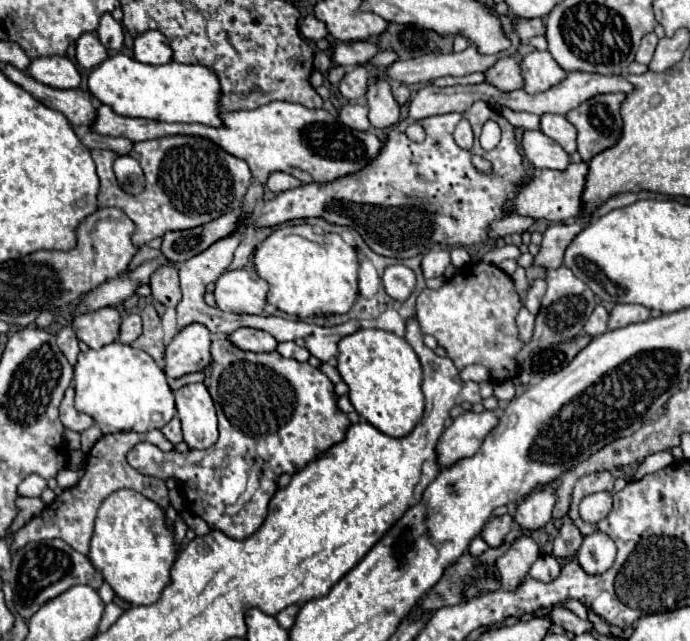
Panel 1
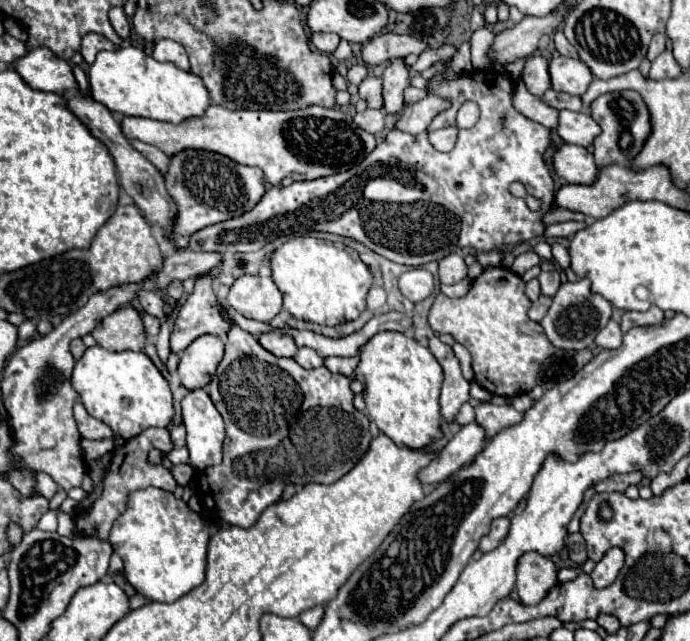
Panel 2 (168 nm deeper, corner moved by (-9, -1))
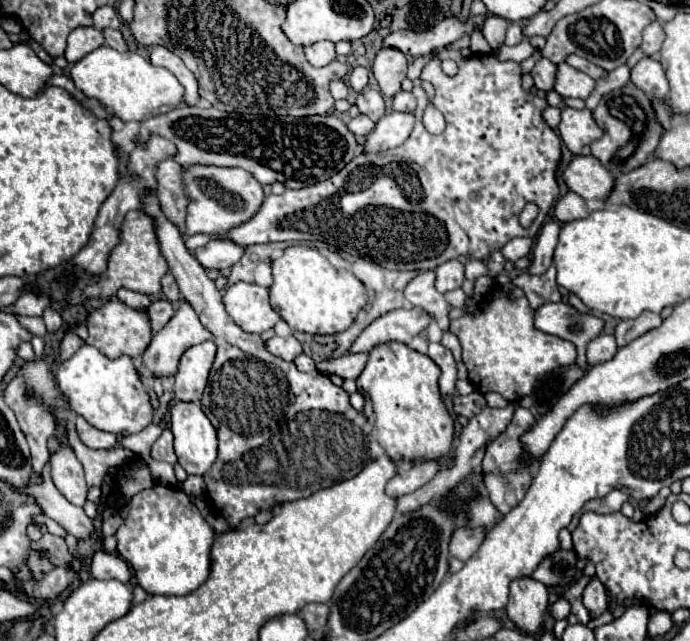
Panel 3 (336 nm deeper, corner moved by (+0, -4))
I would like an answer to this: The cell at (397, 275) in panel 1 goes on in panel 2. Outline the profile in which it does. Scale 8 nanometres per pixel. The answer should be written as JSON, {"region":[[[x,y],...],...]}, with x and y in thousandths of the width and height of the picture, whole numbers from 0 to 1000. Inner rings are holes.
{"region":[[[599,417],[578,432],[578,454],[599,473],[628,457],[628,429],[610,417]]]}

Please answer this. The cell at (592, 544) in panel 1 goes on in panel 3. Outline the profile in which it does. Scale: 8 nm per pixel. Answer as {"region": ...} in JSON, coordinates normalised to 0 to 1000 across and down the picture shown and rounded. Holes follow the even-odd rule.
{"region":[[[858,902],[855,911],[846,917],[846,945],[855,955],[855,964],[867,964],[870,958],[878,955],[881,936],[878,936],[878,917],[867,902]]]}

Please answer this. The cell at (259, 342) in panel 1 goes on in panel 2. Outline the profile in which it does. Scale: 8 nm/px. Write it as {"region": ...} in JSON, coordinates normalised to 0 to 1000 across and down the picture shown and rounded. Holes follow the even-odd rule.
{"region":[[[381,520],[372,526],[375,538],[384,541],[390,551],[401,554],[401,557],[428,557],[430,551],[430,538],[422,526],[404,523],[404,520]]]}

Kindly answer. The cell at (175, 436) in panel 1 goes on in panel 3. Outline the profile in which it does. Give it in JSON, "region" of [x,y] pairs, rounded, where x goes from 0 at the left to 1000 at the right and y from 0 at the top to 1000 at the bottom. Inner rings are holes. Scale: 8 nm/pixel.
{"region":[[[238,671],[235,680],[220,693],[220,715],[223,718],[235,718],[235,721],[243,721],[243,724],[255,724],[255,708],[252,708],[252,680],[246,671]]]}

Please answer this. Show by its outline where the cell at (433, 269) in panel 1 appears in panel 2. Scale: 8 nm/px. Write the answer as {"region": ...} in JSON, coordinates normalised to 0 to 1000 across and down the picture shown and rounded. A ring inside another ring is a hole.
{"region":[[[651,395],[636,407],[636,438],[645,445],[662,441],[677,432],[677,413],[665,395]]]}

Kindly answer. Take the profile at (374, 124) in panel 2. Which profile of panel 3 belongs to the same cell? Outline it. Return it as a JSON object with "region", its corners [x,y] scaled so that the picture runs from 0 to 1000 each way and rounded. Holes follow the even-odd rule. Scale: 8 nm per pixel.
{"region":[[[522,178],[522,181],[510,184],[510,190],[504,193],[507,206],[513,206],[516,212],[530,212],[533,206],[539,206],[539,200],[542,200],[542,197],[545,197],[545,193],[542,193],[533,181],[528,181],[528,178]]]}

